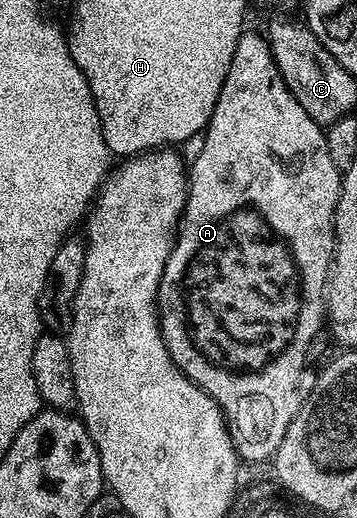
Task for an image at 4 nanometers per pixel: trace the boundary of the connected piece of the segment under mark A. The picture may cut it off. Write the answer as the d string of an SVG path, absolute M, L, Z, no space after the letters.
M245 32L237 40L237 52L233 52L233 60L229 64L229 72L225 76L211 124L201 141L203 147L195 163L189 166L187 199L183 216L179 220L179 232L159 281L159 327L165 348L180 372L193 380L193 384L200 386L221 408L223 419L227 421L227 430L231 433L231 442L235 445L235 453L244 463L263 462L266 458L268 461L307 399L307 353L311 350L311 341L318 336L319 329L325 326L325 291L331 273L331 261L335 258L335 209L339 203L341 172L333 160L329 160L324 127L318 126L289 92L285 80L279 75L271 46L262 33Z

